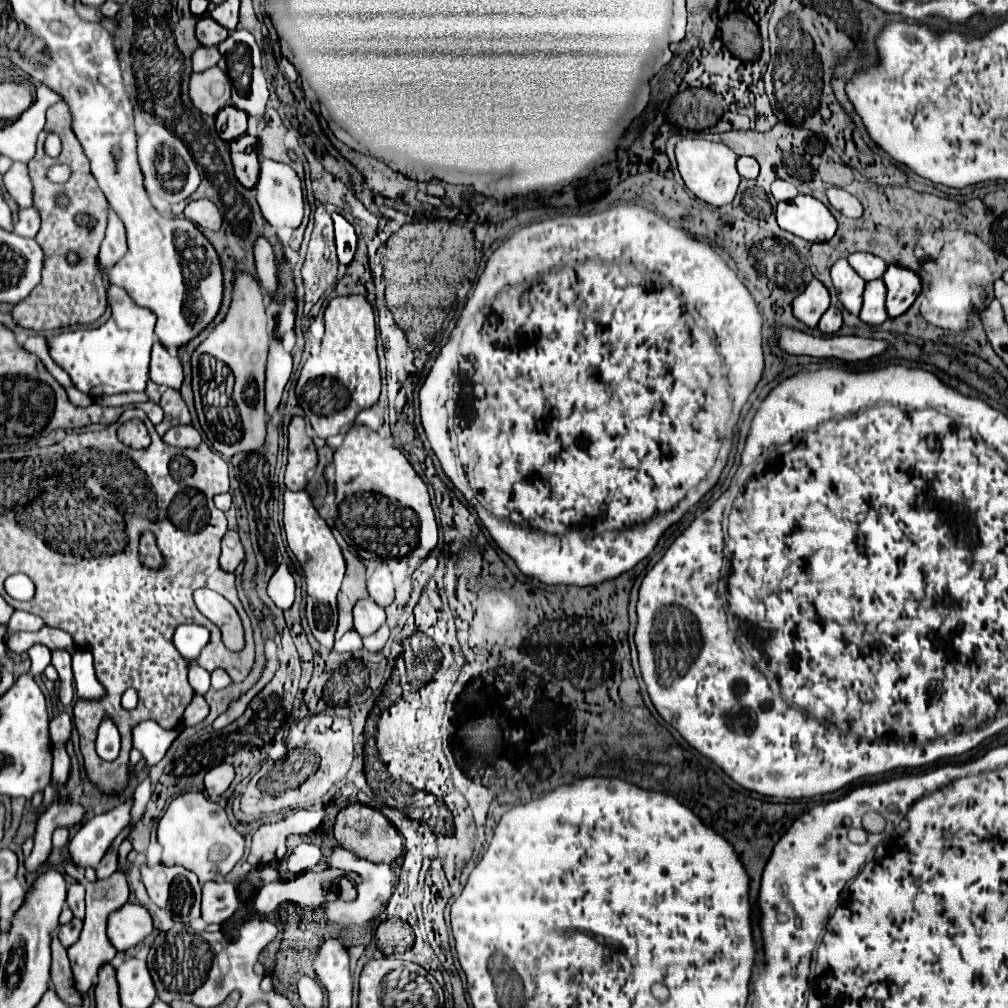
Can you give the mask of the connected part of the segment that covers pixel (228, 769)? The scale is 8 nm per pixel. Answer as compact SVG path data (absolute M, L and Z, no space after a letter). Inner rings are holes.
M220 764L220 766L212 768L204 778L204 786L206 786L208 796L212 800L216 800L218 796L222 796L226 792L226 788L230 786L232 780L234 780L234 768L230 764Z

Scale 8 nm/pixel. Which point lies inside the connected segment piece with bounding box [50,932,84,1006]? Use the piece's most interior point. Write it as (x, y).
(61, 972)

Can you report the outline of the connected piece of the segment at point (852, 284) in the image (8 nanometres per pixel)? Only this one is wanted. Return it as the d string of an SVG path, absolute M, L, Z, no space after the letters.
M846 258L838 260L832 266L832 282L836 288L836 296L842 302L846 310L852 314L860 314L862 308L862 292L864 292L864 280L854 272L854 268L848 264Z

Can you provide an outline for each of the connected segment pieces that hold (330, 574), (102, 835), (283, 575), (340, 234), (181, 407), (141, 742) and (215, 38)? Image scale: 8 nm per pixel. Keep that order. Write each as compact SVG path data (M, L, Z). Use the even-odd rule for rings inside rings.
M286 490L283 493L283 501L283 530L286 534L286 542L288 542L290 552L296 556L296 560L298 560L302 572L304 572L304 578L306 578L306 592L308 592L306 618L308 618L308 626L310 626L314 638L322 646L332 648L336 622L338 622L336 594L338 594L342 578L344 578L344 558L342 558L340 546L334 540L328 524L320 518L316 508L312 506L310 496L304 490L298 490L298 492Z
M126 798L116 808L88 820L70 842L70 856L80 868L96 866L114 838L130 824L134 798Z
M286 564L278 566L274 576L268 582L268 596L280 610L290 610L294 604L294 578Z
M331 214L334 223L336 253L340 264L350 264L358 245L354 227L340 214Z
M166 388L166 392L162 394L162 400L160 400L160 408L164 410L164 420L156 426L156 432L160 436L164 436L176 424L190 424L190 412L178 390Z
M146 720L134 728L134 732L132 732L134 748L138 752L142 752L144 760L146 760L146 768L154 766L158 760L164 758L166 750L170 748L170 744L174 742L174 738L178 734L180 734L178 728L164 730L152 720Z
M204 14L204 16L200 16L200 20L198 20L196 36L198 36L200 44L204 44L204 46L214 46L214 44L220 44L220 42L228 36L228 30L226 30L224 26L220 26L216 20L212 20L210 14Z

